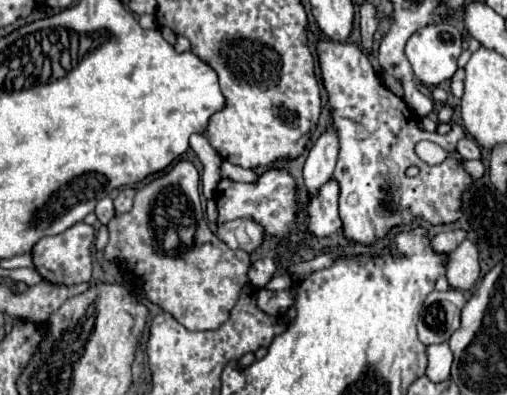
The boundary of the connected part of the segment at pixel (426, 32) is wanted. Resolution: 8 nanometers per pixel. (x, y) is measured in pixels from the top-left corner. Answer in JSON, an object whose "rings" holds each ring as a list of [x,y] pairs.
{"rings":[[[435,24],[417,30],[405,46],[405,56],[409,58],[417,80],[421,80],[425,86],[437,86],[443,80],[451,80],[451,76],[457,72],[457,58],[463,52],[461,42],[461,32],[453,24]]]}

